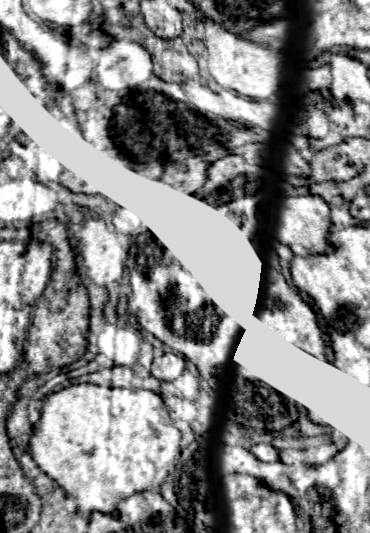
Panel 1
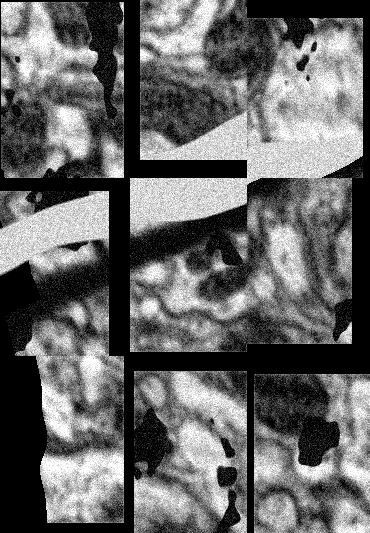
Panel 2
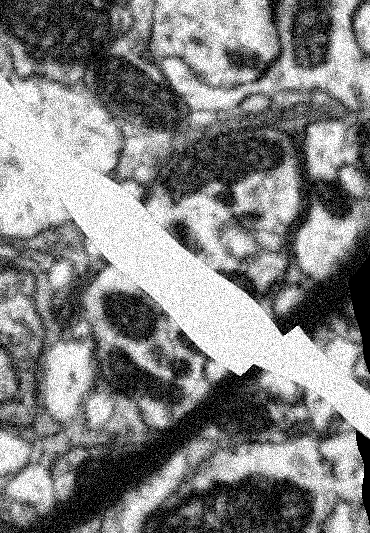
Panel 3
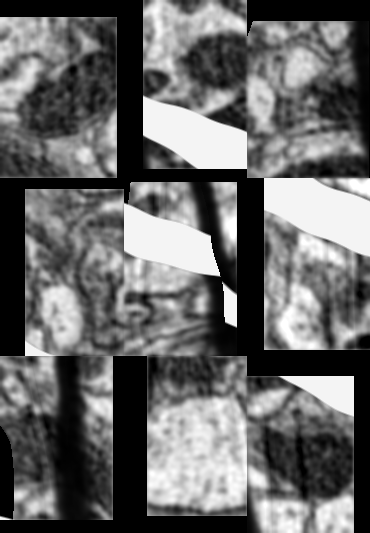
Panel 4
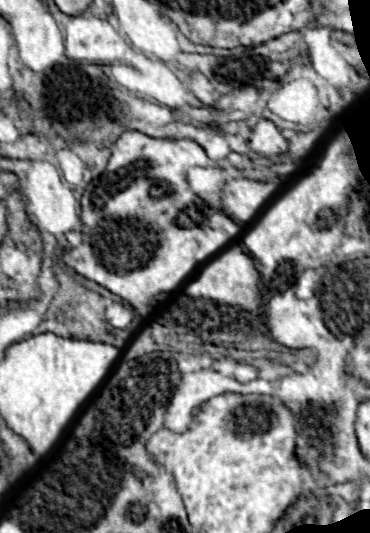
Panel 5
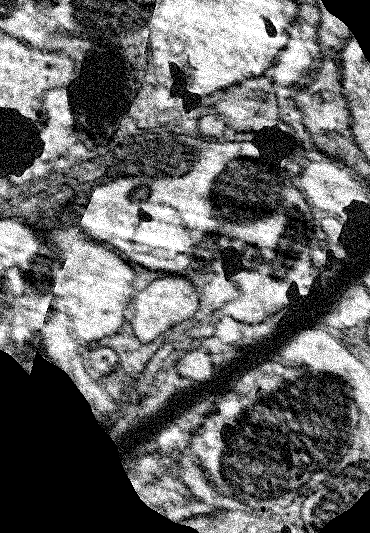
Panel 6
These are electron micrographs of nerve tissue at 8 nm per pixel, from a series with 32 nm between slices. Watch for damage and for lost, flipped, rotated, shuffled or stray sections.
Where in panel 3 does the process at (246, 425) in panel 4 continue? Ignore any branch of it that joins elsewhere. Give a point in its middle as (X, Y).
(30, 172)

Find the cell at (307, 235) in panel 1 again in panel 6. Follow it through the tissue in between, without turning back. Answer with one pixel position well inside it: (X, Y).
(170, 300)

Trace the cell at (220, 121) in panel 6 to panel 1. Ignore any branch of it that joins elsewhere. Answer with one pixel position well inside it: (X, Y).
(165, 367)

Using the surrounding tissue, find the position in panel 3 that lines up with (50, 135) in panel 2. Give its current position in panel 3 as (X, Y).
(355, 152)

